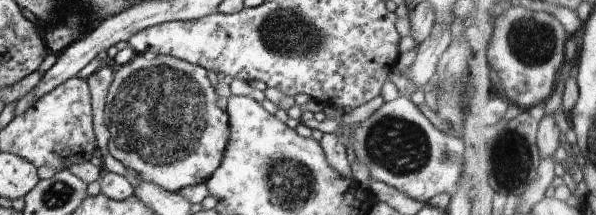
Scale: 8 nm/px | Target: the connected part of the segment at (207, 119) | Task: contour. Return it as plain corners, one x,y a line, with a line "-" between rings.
136,54
126,65
115,67
104,109
104,125
110,133
108,150
111,157
168,192
208,182
220,167
230,141
229,118
226,111
216,105
219,95
210,82
208,72
168,55
151,57

